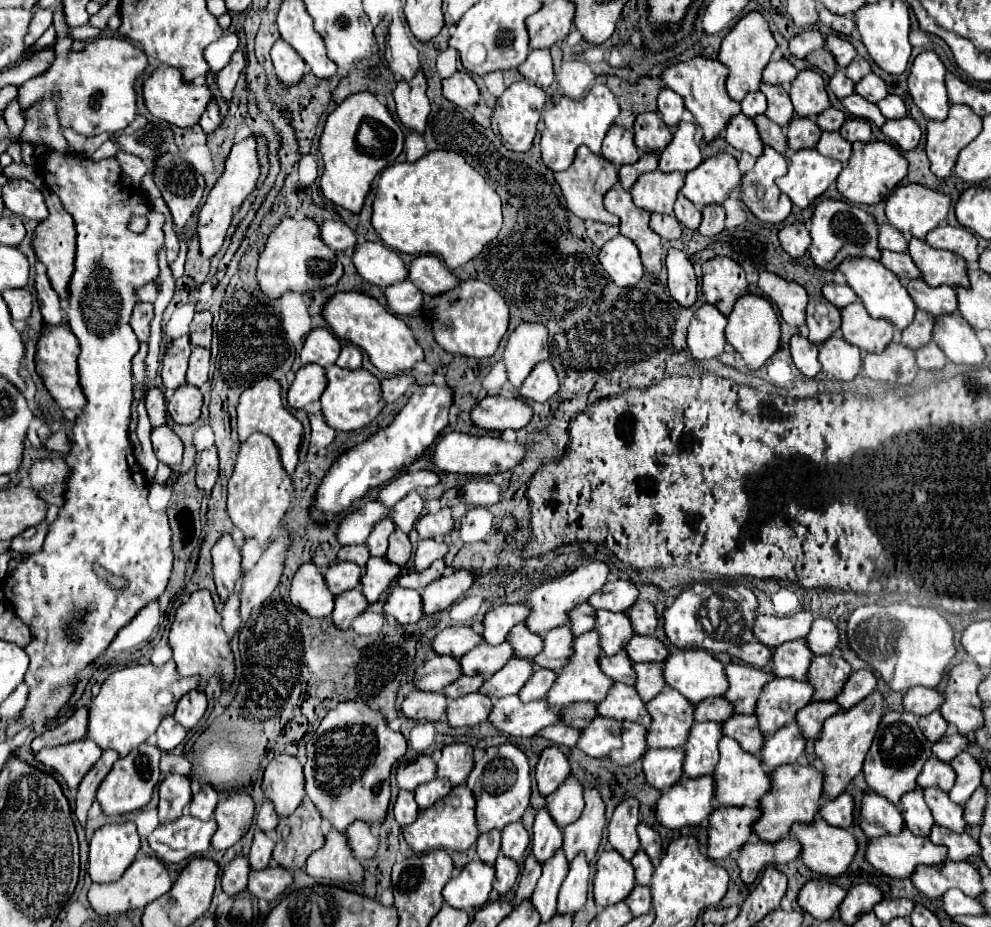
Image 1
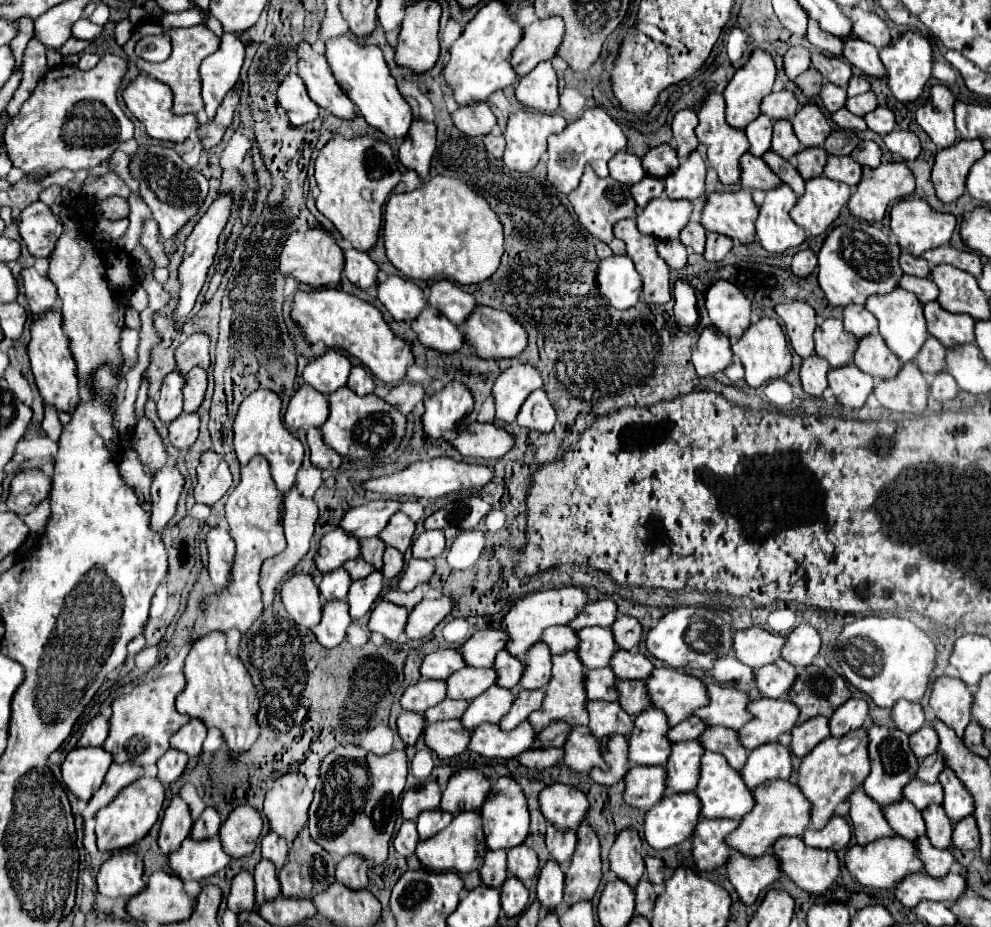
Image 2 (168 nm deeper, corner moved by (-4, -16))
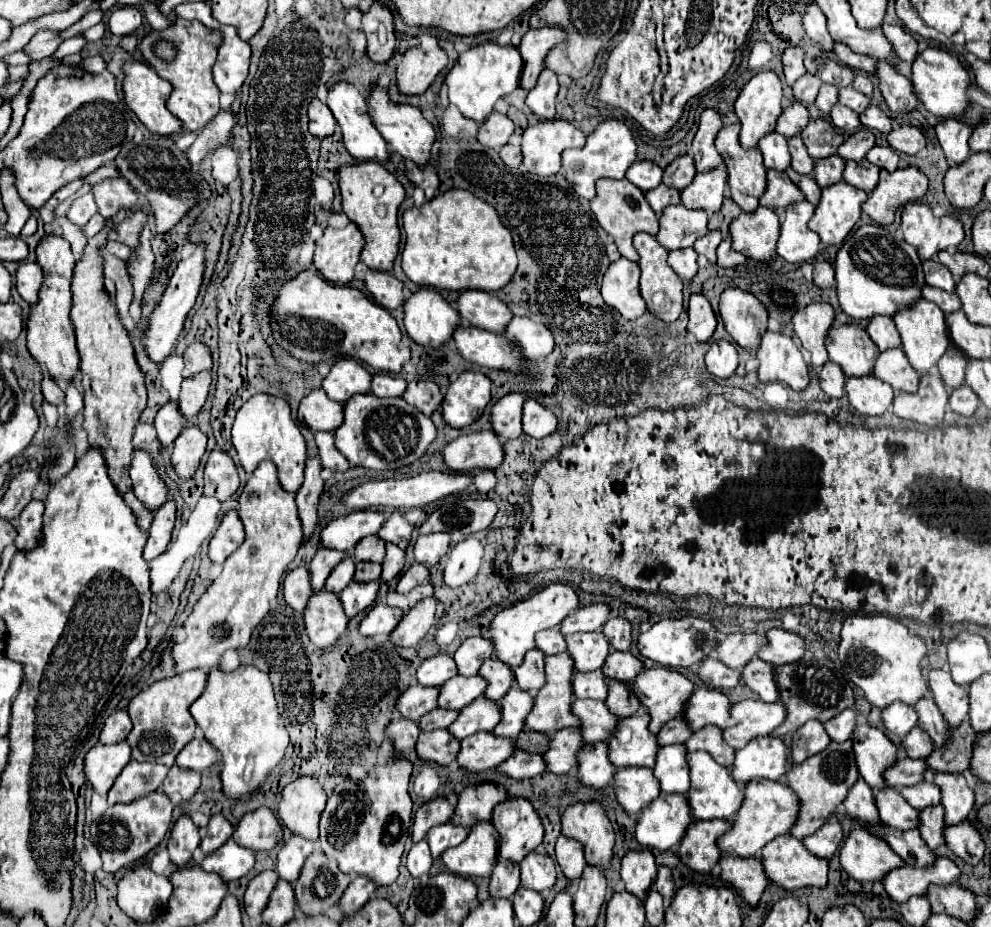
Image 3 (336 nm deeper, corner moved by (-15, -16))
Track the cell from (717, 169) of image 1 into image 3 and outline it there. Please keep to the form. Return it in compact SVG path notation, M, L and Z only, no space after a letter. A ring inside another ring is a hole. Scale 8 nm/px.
M759 206L753 214L741 214L731 224L731 236L733 236L733 248L735 252L741 252L743 256L767 264L771 262L777 252L777 238L779 238L781 226L779 218L771 208Z

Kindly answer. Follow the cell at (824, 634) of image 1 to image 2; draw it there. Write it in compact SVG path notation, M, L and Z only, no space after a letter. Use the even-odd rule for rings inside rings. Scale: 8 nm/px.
M800 624L786 638L786 646L782 648L782 658L794 664L796 668L806 668L818 656L820 646L822 640L816 628L812 628L810 624Z

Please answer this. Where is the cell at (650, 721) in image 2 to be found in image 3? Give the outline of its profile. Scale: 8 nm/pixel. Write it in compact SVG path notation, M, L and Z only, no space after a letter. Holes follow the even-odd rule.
M643 708L635 716L619 720L615 732L607 738L607 756L613 766L655 766L655 754L659 750L659 744L655 740L655 734L647 730L647 724L649 716L647 712L643 712Z

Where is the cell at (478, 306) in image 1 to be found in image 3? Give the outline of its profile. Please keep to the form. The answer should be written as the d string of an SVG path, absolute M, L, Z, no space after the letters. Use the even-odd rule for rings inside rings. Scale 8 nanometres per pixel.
M515 316L509 326L507 326L507 338L521 348L521 352L529 360L539 360L545 358L547 354L553 352L555 340L551 336L551 330L545 328L545 324L533 322L531 318L521 318Z

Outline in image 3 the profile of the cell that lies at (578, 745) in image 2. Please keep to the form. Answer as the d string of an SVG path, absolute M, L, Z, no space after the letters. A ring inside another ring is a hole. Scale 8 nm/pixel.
M563 728L549 738L549 748L543 752L545 768L553 774L569 774L575 768L575 754L583 746L579 728Z

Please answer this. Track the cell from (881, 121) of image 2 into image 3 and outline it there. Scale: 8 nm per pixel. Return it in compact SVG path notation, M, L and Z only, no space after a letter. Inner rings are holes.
M869 106L867 112L861 112L859 114L859 120L869 130L877 130L881 134L889 134L891 132L891 120L877 106Z

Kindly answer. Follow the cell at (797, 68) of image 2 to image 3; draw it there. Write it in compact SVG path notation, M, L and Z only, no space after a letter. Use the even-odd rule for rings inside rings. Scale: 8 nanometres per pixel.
M789 46L783 56L783 74L785 74L785 82L789 86L795 84L795 80L799 80L805 74L805 66L803 66L803 50L797 46Z

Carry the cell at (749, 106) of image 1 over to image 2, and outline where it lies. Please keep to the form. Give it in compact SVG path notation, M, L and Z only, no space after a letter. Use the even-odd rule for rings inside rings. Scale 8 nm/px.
M760 114L756 120L752 120L752 124L748 124L746 136L750 140L750 152L754 156L762 156L770 148L772 120L768 120L768 116Z

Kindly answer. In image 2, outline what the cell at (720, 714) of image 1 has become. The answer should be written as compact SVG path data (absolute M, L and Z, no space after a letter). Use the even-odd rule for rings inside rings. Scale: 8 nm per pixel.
M688 716L684 722L680 722L678 726L674 726L670 732L668 732L668 738L672 742L684 742L684 740L698 740L700 732L704 732L704 728L708 728L704 724L704 720L700 720L698 716Z

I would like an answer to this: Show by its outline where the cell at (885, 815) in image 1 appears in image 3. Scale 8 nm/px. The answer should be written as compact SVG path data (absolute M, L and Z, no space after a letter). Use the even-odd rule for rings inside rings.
M859 778L851 792L847 794L847 798L843 800L843 810L847 816L851 818L857 818L859 822L879 822L879 816L877 816L877 810L875 810L875 800L873 800L873 790L867 786L867 782L863 778Z

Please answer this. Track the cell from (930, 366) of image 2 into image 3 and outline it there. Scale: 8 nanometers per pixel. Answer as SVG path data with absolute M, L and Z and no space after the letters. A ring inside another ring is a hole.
M949 346L949 350L939 360L939 372L949 390L955 390L965 384L965 368L967 368L967 356L959 352L959 348Z

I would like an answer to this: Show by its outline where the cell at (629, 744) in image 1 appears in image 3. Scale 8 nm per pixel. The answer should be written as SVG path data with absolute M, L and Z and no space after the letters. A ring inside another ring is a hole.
M585 744L577 752L577 768L575 778L579 784L589 788L605 788L609 782L613 782L615 766L607 760L607 744Z

